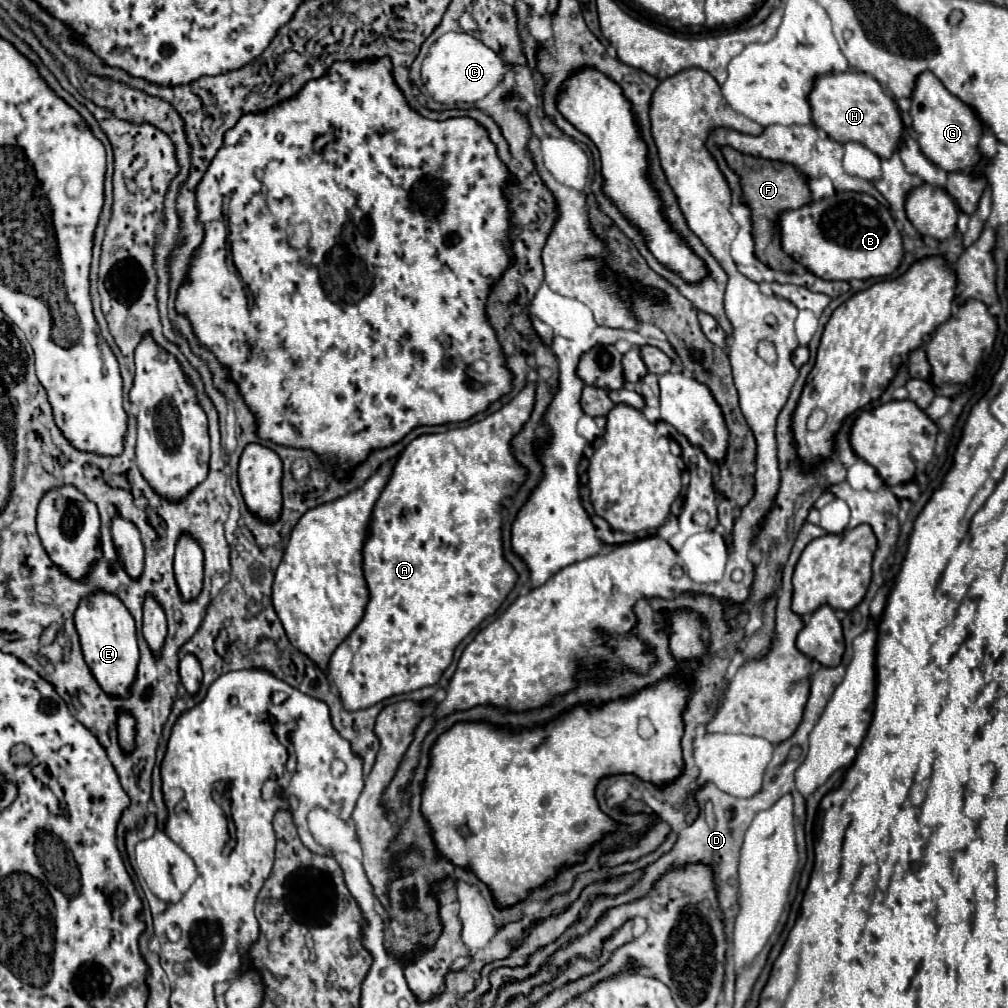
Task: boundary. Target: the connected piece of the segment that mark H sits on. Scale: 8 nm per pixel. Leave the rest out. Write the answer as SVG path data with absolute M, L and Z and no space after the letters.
M843 72L843 74L825 74L815 80L815 86L809 96L813 122L817 128L825 130L827 136L845 144L859 142L875 152L879 158L889 158L899 150L903 140L903 120L895 100L885 94L881 84L863 72Z

